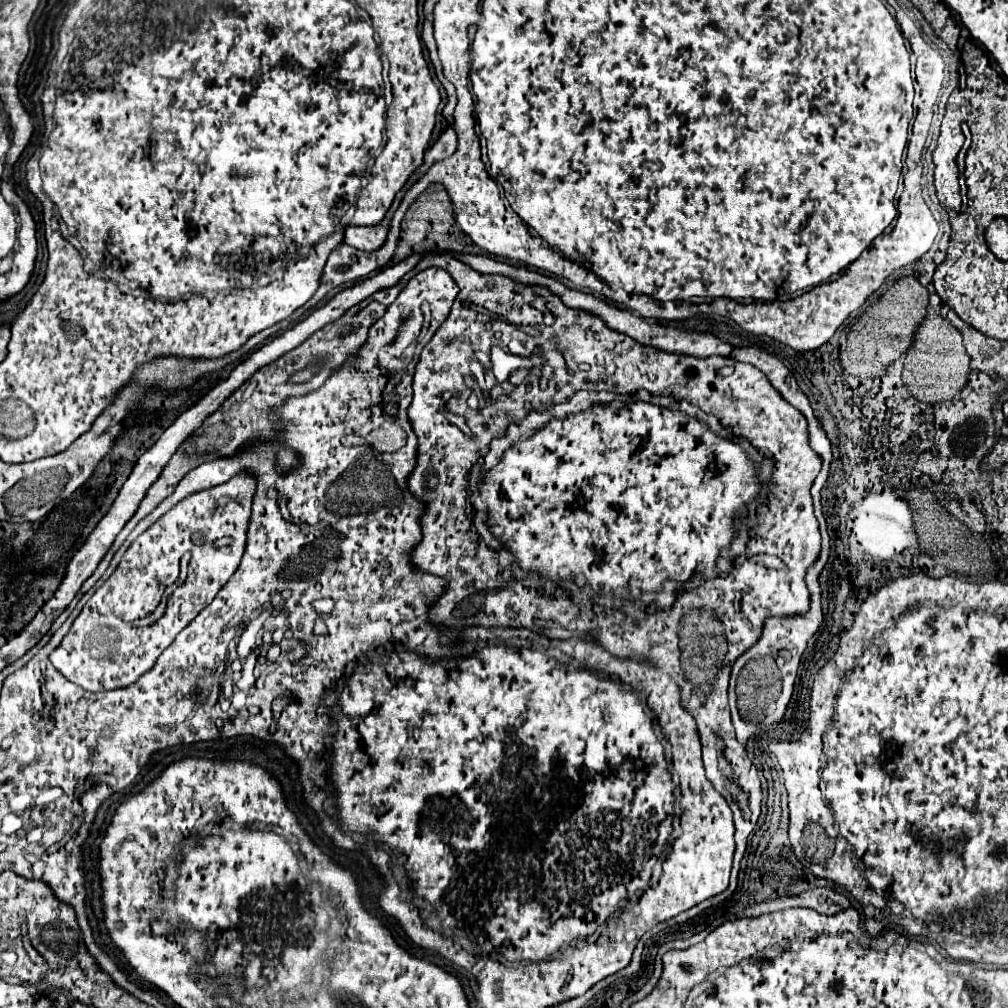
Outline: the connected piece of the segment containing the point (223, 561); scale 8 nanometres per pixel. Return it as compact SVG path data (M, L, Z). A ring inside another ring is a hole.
M240 473L226 485L218 485L214 489L206 489L202 493L194 493L186 499L182 499L176 507L172 507L164 517L160 517L146 533L142 533L124 553L120 565L116 571L102 583L100 589L90 597L90 601L82 607L80 615L74 619L68 635L62 639L62 643L50 653L52 665L72 683L84 687L86 691L110 691L120 689L136 683L146 671L150 671L156 663L156 659L162 655L162 651L174 641L174 637L206 607L212 603L216 593L226 585L226 581L232 577L232 573L238 569L244 545L246 545L246 525L250 521L250 505L254 495L254 477L248 473ZM196 529L204 529L204 545L194 545L190 541L190 535ZM184 555L190 555L188 559L188 577L186 581L170 595L168 599L168 611L162 619L158 619L154 625L138 627L138 619L150 615L166 587L174 585L180 575L180 561Z

